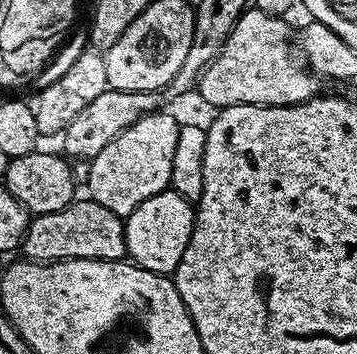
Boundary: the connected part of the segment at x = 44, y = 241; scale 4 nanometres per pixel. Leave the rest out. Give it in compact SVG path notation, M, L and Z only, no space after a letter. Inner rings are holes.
M92 198L74 199L73 203L63 206L63 210L55 210L51 214L34 215L29 221L29 229L25 231L25 239L21 241L20 251L25 252L24 259L39 264L51 264L54 260L124 260L125 221L107 206Z

